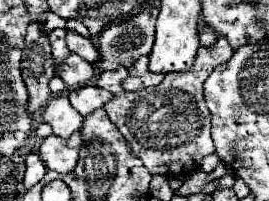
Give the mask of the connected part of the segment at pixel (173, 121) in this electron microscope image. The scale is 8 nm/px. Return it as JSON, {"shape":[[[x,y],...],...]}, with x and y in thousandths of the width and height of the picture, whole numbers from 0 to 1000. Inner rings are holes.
{"shape":[[[818,179],[796,219],[736,239],[736,279],[714,348],[669,368],[632,358],[617,368],[617,398],[602,398],[587,428],[520,458],[468,458],[454,438],[454,398],[476,378],[468,338],[439,338],[424,358],[394,348],[372,368],[364,438],[387,438],[424,478],[409,517],[387,527],[387,547],[483,716],[491,766],[528,796],[558,866],[595,866],[625,896],[691,886],[714,846],[736,846],[751,826],[758,776],[796,756],[796,716],[781,687],[788,577],[766,537],[751,428],[781,348],[855,299],[862,269],[870,249]]]}

